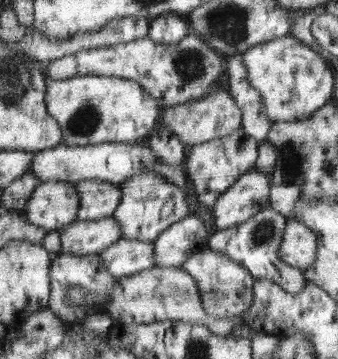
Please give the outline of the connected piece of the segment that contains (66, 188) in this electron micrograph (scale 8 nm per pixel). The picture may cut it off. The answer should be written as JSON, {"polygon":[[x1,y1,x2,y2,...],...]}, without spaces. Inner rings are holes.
{"polygon":[[48,181,36,185,25,205,28,222,46,231,58,231,77,220,80,197,75,184]]}

